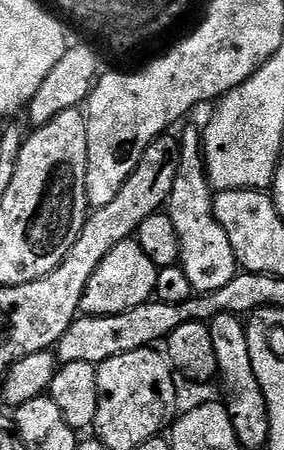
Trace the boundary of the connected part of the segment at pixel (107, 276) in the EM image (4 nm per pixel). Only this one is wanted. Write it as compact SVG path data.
M132 239L117 243L117 247L113 247L105 259L101 259L101 267L93 271L79 308L88 317L104 317L121 315L125 311L133 311L133 307L146 305L155 296L159 271L153 259L141 251L138 241Z

